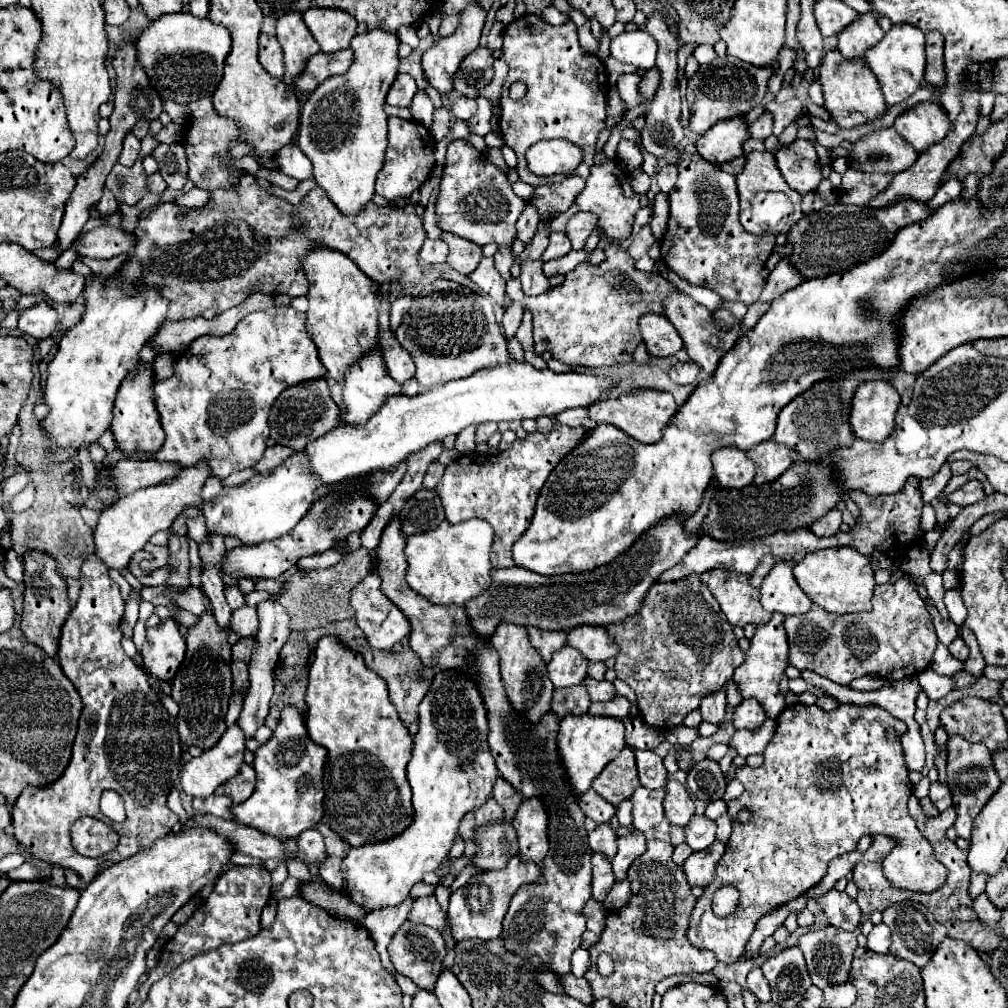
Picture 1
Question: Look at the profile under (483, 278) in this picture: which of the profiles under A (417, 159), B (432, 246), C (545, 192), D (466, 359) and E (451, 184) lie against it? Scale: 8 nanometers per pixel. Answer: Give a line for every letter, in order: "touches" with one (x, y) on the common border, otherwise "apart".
A: apart
B: apart
C: apart
D: touches (491, 299)
E: touches (498, 270)

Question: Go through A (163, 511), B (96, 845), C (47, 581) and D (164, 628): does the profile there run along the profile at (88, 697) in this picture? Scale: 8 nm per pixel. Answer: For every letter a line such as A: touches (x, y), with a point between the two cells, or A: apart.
A: touches (101, 560)
B: touches (101, 821)
C: touches (60, 633)
D: touches (143, 668)

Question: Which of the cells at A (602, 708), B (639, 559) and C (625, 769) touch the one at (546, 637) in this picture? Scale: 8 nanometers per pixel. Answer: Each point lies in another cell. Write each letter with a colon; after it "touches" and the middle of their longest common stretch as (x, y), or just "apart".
A: apart
B: touches (546, 629)
C: apart

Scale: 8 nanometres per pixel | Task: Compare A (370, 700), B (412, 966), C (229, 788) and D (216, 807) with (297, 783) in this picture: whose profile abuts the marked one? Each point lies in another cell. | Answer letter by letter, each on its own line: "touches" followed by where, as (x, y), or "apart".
A: touches (324, 763)
B: apart
C: touches (253, 790)
D: touches (231, 811)

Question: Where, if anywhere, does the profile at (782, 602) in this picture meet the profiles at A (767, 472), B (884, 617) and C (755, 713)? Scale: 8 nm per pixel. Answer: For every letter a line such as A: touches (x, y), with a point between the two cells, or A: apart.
A: apart
B: touches (800, 613)
C: apart

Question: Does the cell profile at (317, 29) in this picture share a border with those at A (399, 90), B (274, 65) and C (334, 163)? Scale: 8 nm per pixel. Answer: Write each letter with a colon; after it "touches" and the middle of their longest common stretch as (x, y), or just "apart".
A: apart
B: apart
C: touches (353, 38)

